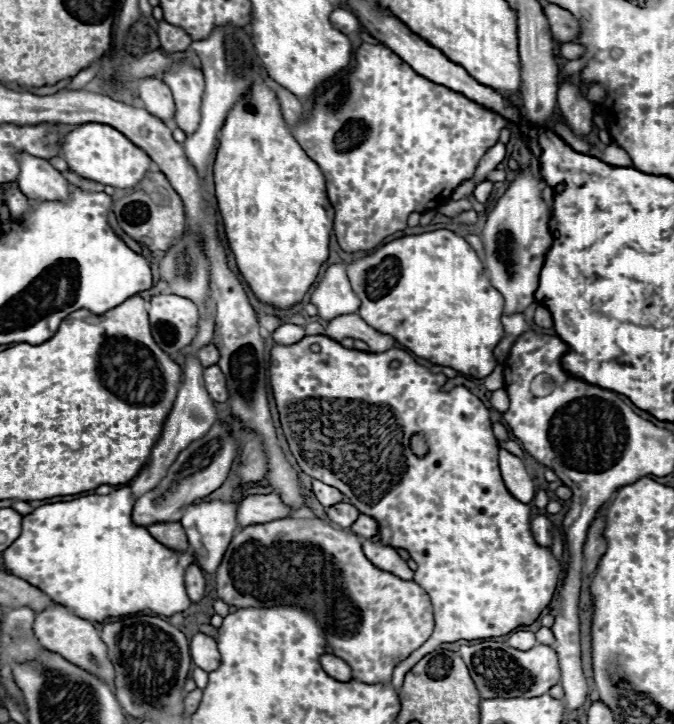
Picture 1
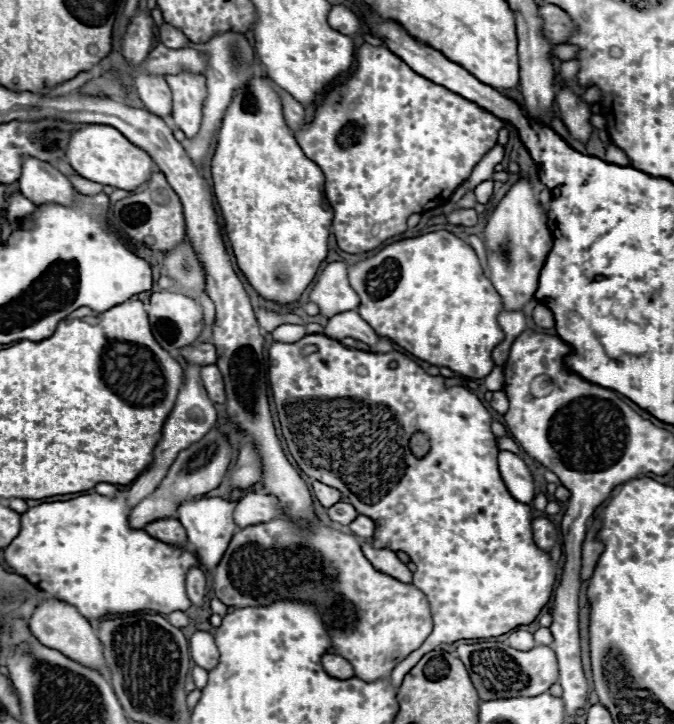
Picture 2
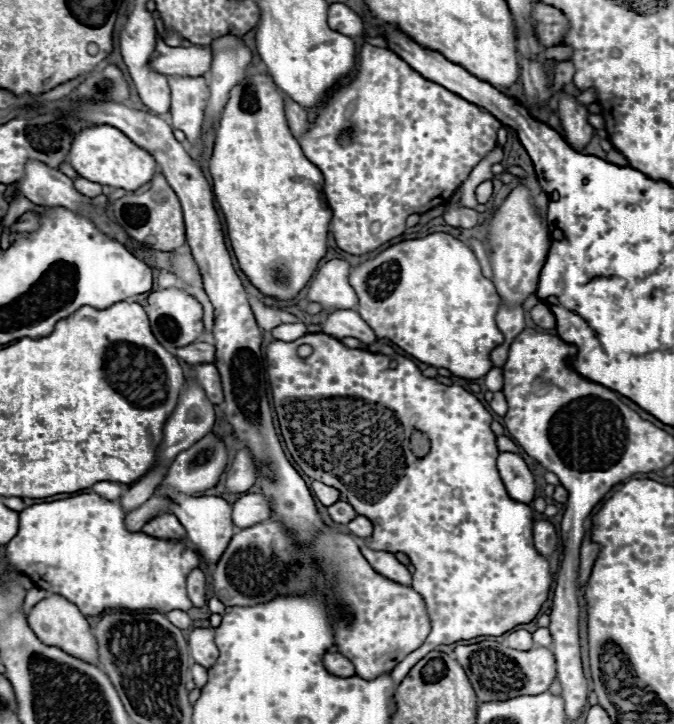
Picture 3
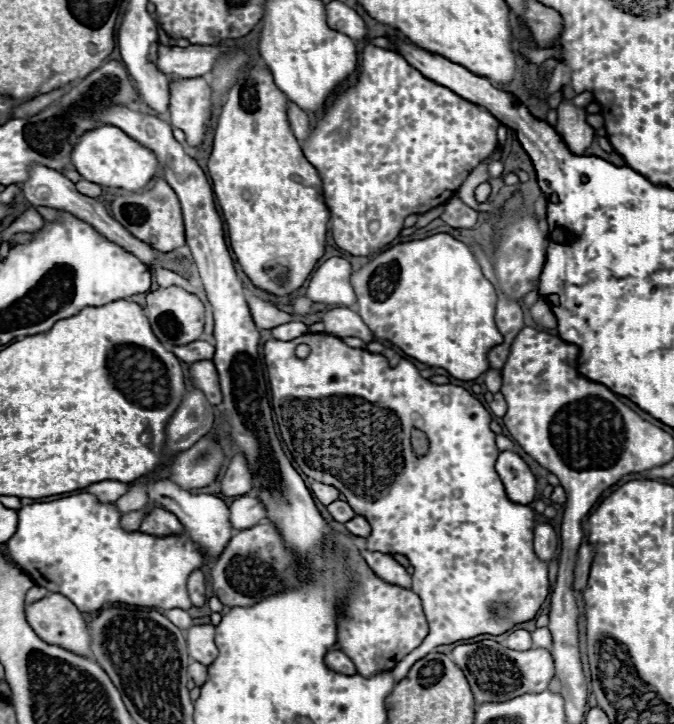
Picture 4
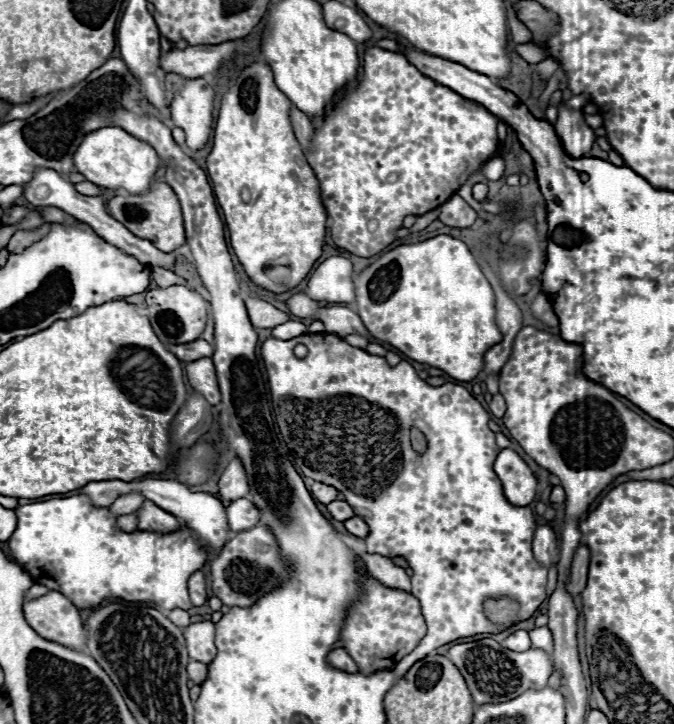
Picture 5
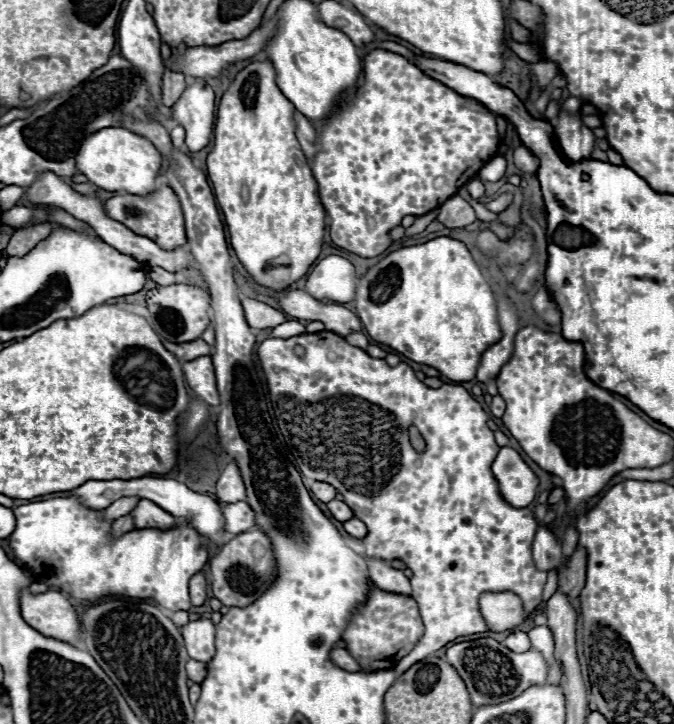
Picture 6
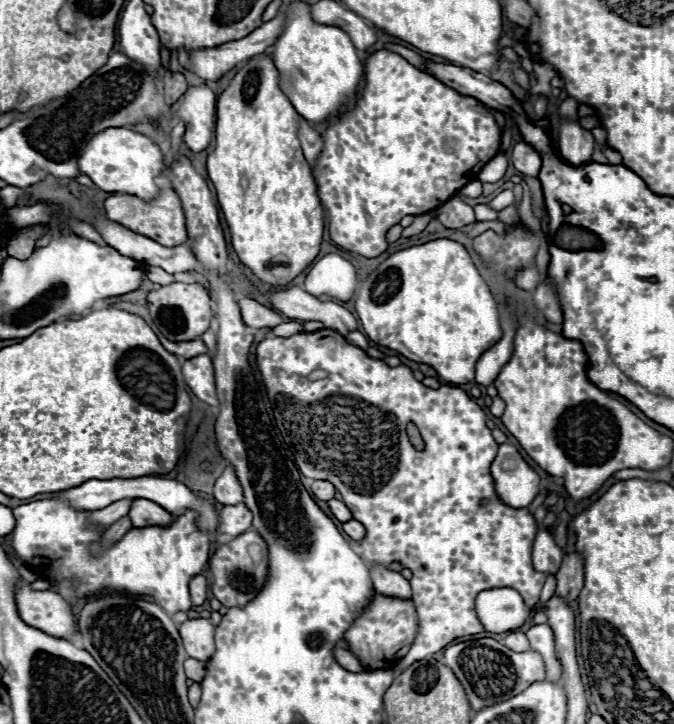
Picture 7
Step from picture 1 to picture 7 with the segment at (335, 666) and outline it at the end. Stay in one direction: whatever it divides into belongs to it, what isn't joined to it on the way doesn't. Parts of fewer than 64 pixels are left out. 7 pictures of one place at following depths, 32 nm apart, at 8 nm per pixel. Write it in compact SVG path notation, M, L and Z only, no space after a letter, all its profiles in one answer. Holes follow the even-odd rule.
M336 648L336 650L334 650L334 656L336 656L336 660L338 660L346 670L350 670L350 672L364 672L364 670L366 670L366 668L360 664L360 660L358 660L352 652L348 652L348 650Z

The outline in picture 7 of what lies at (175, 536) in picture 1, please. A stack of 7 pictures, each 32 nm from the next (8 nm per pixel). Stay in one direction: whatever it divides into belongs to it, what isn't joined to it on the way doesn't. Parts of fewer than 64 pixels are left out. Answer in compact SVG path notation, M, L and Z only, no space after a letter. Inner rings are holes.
M134 498L128 518L134 528L144 528L144 526L166 526L172 522L172 514L164 510L160 504L144 500L144 498Z

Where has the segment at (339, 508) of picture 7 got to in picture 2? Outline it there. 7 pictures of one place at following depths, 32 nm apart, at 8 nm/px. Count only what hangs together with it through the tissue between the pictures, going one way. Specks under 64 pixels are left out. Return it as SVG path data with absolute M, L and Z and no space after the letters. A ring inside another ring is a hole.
M338 502L338 504L334 504L334 506L328 508L328 516L330 516L334 522L338 522L338 524L348 526L348 524L358 516L358 512L354 510L352 504L348 504L348 502Z

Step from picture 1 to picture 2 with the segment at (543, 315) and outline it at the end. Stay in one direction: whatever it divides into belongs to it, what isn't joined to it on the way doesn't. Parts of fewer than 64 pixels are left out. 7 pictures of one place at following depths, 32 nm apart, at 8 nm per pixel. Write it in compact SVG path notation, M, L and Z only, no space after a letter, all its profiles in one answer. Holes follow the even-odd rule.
M538 304L538 306L534 308L532 318L534 318L534 322L536 322L538 326L542 326L542 328L554 328L554 316L552 316L552 312L550 312L544 304Z

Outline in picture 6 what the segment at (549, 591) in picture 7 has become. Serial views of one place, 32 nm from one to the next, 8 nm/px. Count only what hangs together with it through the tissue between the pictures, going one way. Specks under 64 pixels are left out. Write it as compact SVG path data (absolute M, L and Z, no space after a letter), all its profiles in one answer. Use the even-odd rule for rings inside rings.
M552 570L548 572L547 581L543 589L543 601L547 601L557 590L558 572Z

